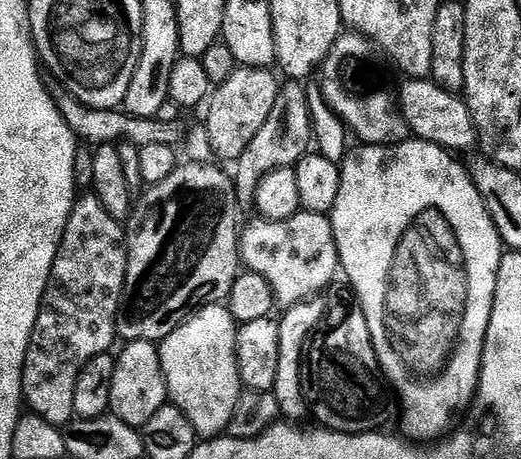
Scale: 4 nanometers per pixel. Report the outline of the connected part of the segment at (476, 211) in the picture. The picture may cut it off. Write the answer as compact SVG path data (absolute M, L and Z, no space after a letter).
M420 140L400 142L394 146L361 144L358 147L358 150L350 149L345 155L345 161L340 163L339 200L335 200L335 208L331 212L339 266L343 274L349 277L349 282L353 285L354 292L357 293L354 294L356 301L361 303L363 312L367 316L367 328L371 328L371 344L377 353L380 373L393 385L394 392L401 397L401 410L405 413L405 419L401 422L402 428L410 434L406 434L410 439L437 440L450 429L449 421L464 406L466 409L477 397L477 385L481 382L481 361L485 351L485 337L495 300L495 280L499 276L499 264L503 253L501 237L495 228L495 220L491 218L491 212L487 210L481 190L473 183L466 163L456 162L453 159L456 157L444 147Z

